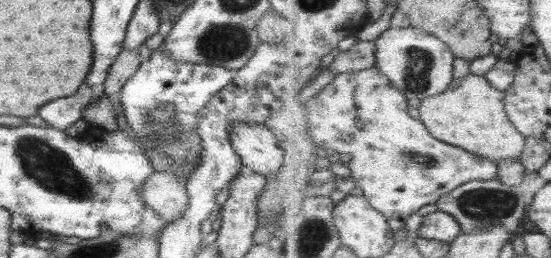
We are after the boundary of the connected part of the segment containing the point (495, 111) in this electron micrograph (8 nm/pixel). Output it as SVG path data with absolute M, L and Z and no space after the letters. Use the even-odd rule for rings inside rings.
M469 72L463 78L454 79L451 87L441 95L425 97L421 100L419 120L424 122L429 133L447 144L457 145L469 153L476 153L478 156L497 162L497 164L500 161L516 160L525 151L527 140L509 120L508 110L504 102L505 96L505 91L494 88L484 76Z

